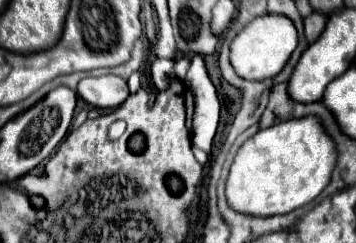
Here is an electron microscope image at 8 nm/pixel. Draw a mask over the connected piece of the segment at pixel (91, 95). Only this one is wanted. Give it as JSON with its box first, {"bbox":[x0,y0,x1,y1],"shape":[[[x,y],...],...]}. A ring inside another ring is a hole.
{"bbox":[76,75,129,109],"shape":[[[116,75],[84,77],[82,83],[78,83],[76,91],[86,103],[100,109],[114,109],[129,96],[127,82]]]}

